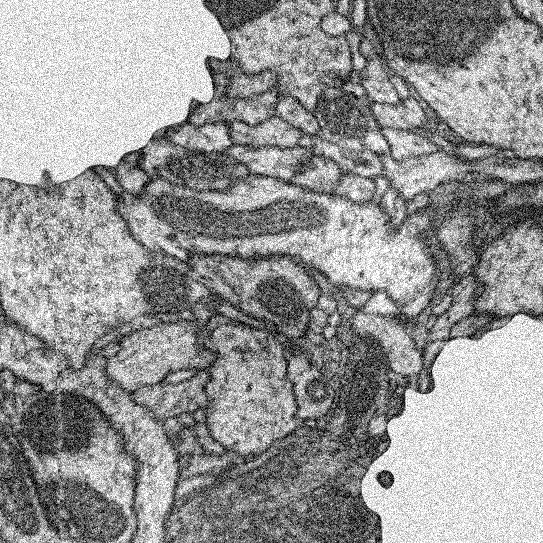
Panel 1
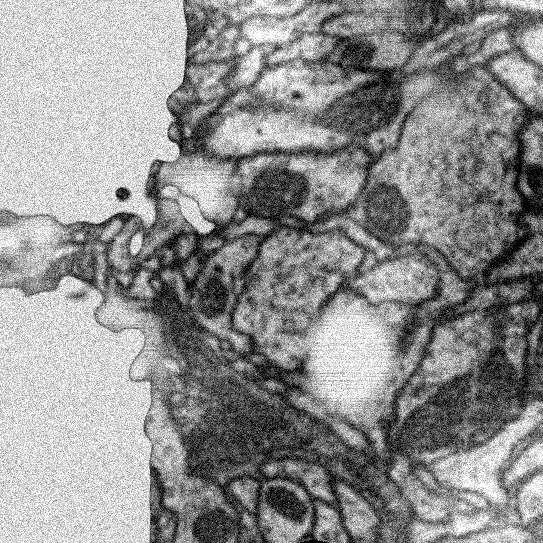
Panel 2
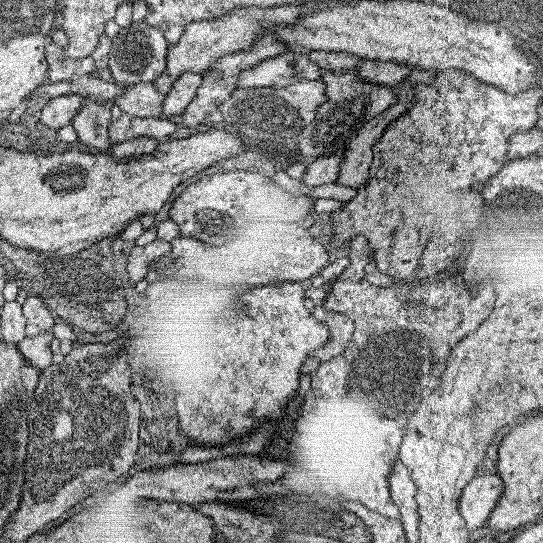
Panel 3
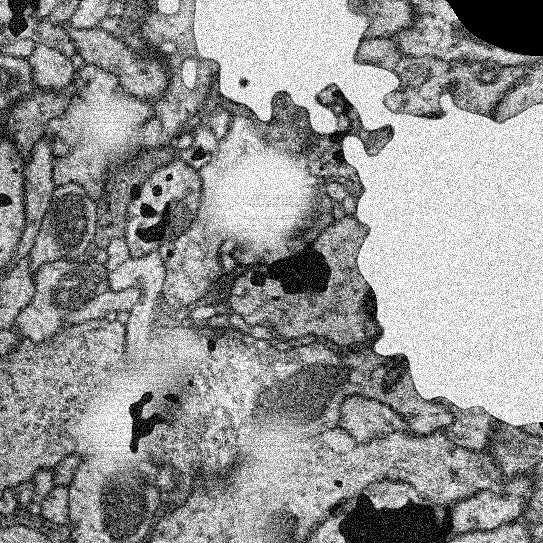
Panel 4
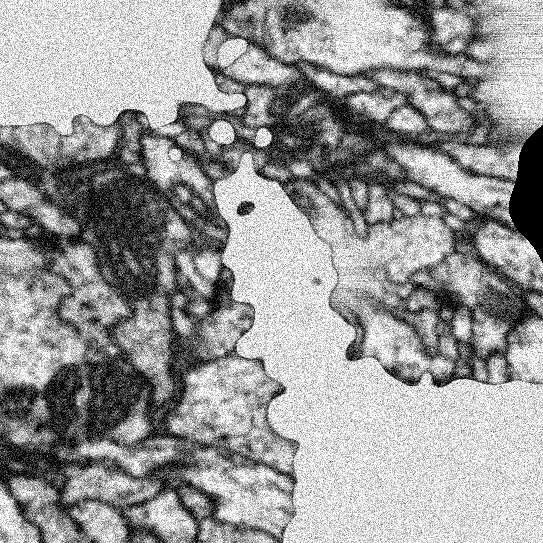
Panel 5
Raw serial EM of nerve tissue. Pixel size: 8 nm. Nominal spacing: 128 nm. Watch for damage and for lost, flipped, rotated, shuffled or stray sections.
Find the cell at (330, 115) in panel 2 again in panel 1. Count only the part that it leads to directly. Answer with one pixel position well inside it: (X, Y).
(176, 220)

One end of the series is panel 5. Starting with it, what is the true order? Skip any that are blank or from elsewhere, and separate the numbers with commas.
5, 4, 3, 1, 2

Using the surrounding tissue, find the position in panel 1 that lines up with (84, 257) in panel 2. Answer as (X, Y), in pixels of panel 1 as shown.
(432, 348)

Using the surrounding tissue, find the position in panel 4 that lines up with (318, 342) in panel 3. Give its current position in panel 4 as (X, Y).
(281, 342)

